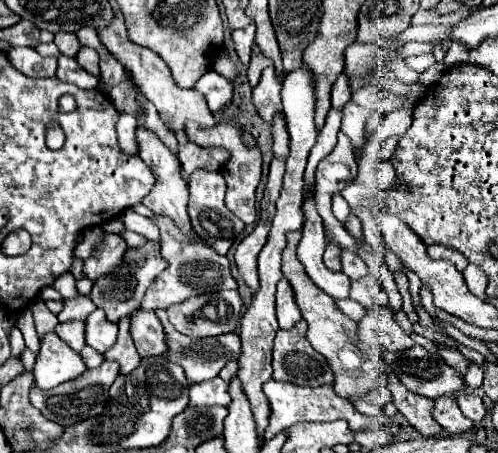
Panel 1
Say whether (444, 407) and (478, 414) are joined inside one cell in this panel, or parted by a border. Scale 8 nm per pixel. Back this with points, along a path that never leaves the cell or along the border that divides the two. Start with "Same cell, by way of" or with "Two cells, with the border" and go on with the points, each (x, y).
Two cells, with the border (454, 397), (456, 403), (458, 403), (458, 407), (460, 407), (462, 413), (465, 415), (465, 418), (471, 419), (476, 425)

